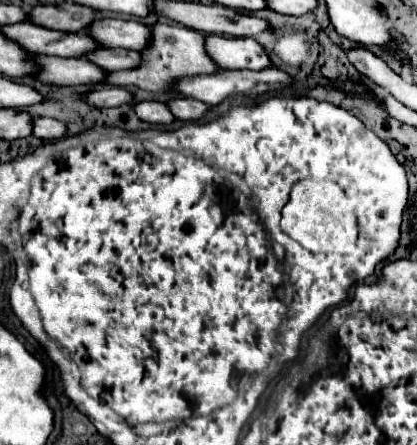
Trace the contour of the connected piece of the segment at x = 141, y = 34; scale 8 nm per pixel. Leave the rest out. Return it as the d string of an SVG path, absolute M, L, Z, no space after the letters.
M95 19L85 33L99 45L99 47L123 47L131 51L141 51L151 41L151 31L139 21L125 21L125 19Z

